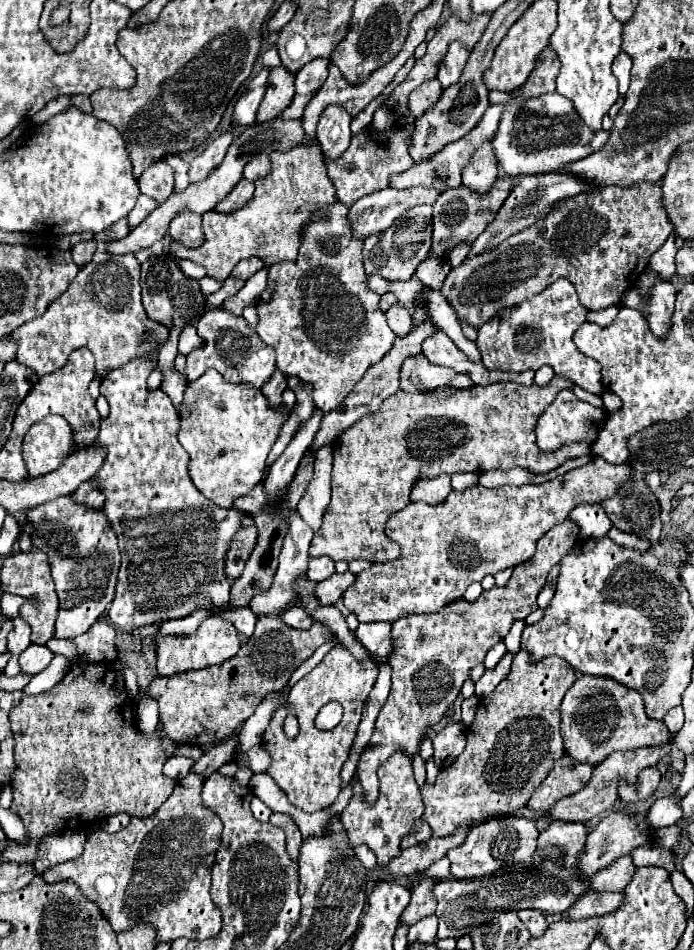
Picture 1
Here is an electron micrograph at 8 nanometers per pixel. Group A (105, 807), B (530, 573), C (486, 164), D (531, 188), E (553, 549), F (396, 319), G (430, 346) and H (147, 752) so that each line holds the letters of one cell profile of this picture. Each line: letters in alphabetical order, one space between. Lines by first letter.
A H
B E
C
D
F
G

